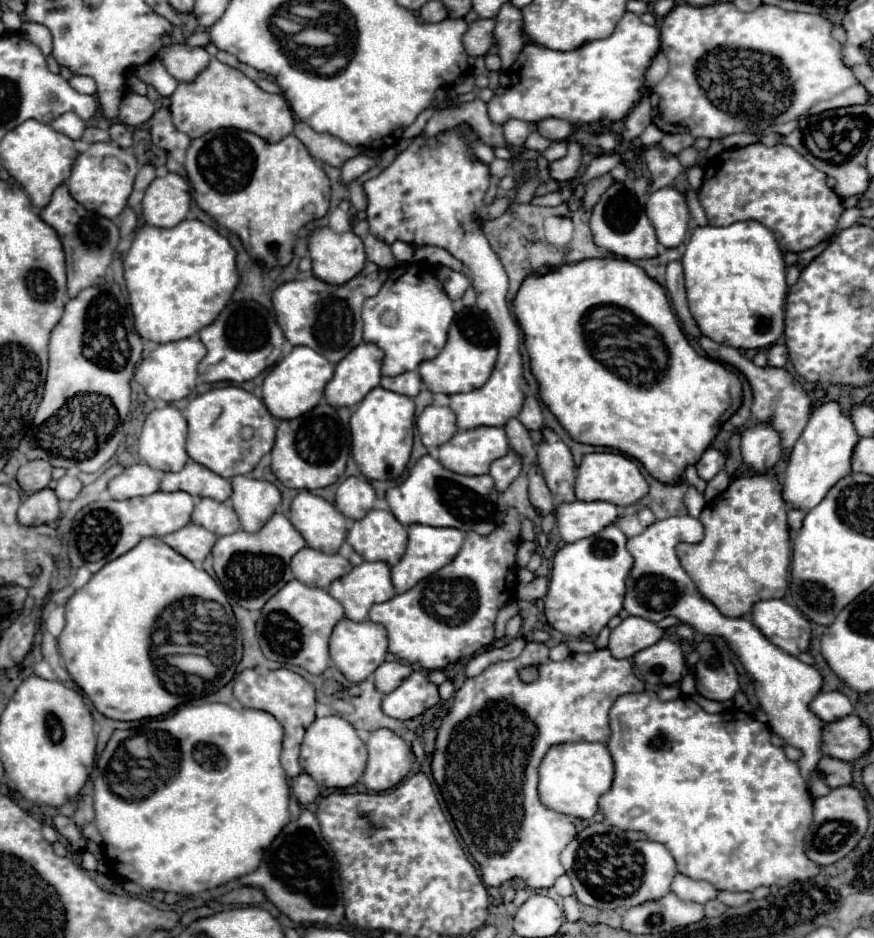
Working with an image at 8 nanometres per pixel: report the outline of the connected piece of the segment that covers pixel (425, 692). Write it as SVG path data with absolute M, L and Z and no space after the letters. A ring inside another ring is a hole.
M413 672L399 688L383 696L383 712L391 718L407 720L419 716L429 706L437 706L439 702L437 686L431 684L425 674Z

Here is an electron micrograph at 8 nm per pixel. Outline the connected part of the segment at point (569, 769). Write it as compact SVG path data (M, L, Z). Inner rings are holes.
M563 742L549 748L539 766L539 800L543 806L577 816L577 818L593 818L597 812L597 802L601 794L611 788L613 778L613 762L605 744L599 742Z

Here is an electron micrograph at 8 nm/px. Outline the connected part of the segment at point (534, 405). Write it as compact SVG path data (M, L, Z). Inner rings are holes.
M527 400L523 406L523 414L519 414L519 420L527 430L543 430L545 424L543 424L543 414L541 414L539 402Z

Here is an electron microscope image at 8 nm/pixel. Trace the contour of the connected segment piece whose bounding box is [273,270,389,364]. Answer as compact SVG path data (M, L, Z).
M381 272L379 276L355 276L341 286L327 284L315 276L305 280L293 280L281 284L273 292L273 310L279 326L285 332L285 338L293 346L309 346L323 354L329 362L337 364L345 358L361 340L363 340L363 324L361 324L361 308L369 296L379 292L379 286L387 280L389 272Z

